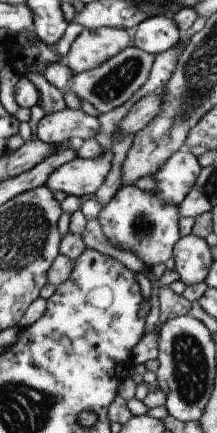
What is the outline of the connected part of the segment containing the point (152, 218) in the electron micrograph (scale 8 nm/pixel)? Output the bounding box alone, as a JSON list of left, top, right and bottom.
[97,185,179,268]

